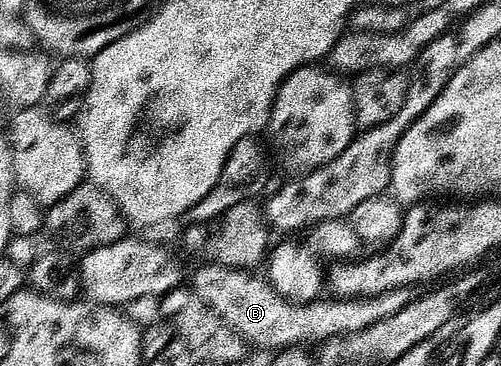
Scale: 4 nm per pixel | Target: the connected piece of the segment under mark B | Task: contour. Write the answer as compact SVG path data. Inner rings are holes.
M207 262L203 268L192 272L194 284L192 290L229 328L247 345L258 348L274 348L285 350L299 346L320 346L327 340L337 336L346 336L350 332L366 330L376 322L384 322L384 318L392 318L404 310L404 306L412 306L420 292L417 287L384 290L384 294L375 296L359 296L357 298L319 298L311 304L294 304L285 300L273 288L269 279L258 277L250 270L226 268L223 264Z

